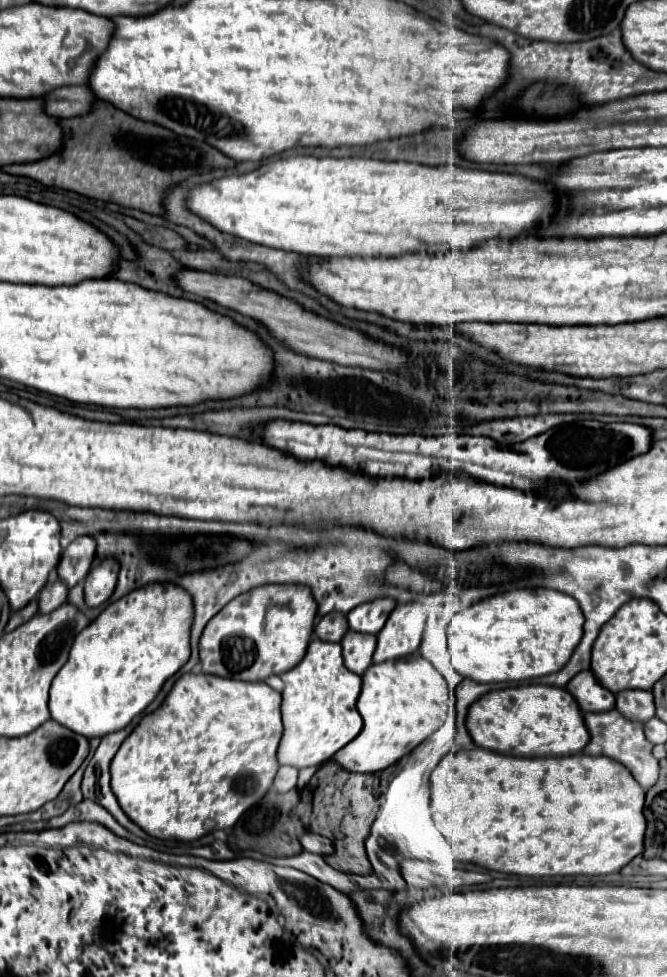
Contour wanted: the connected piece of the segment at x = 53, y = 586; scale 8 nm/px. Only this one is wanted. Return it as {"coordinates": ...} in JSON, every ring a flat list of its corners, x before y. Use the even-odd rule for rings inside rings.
{"coordinates":[[60,578,46,582,46,586,38,594,40,614,50,614,58,606,62,606,66,602,66,596,68,596,68,586]]}

